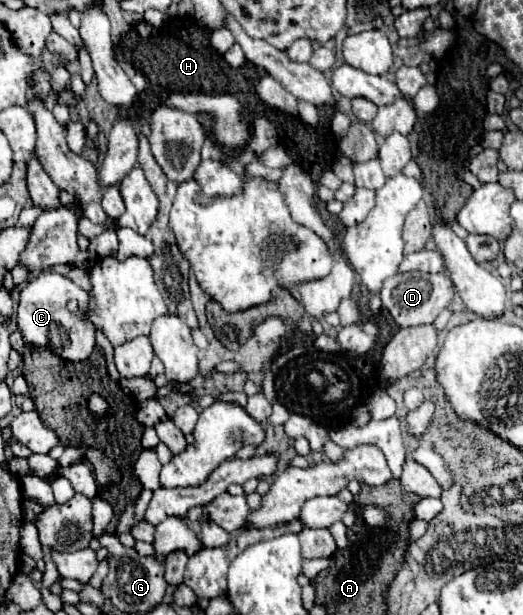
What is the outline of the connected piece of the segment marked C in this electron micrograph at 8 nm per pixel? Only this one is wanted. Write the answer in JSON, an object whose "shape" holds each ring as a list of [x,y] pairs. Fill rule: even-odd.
{"shape":[[[51,270],[39,272],[21,290],[17,308],[17,328],[21,330],[23,340],[27,344],[33,344],[37,348],[47,348],[65,360],[81,362],[89,358],[89,354],[95,348],[95,332],[89,320],[83,320],[67,310],[69,298],[77,298],[81,304],[85,304],[87,302],[85,298],[89,296],[85,290],[81,290],[77,284],[73,284],[69,278],[61,274],[55,274]]]}

